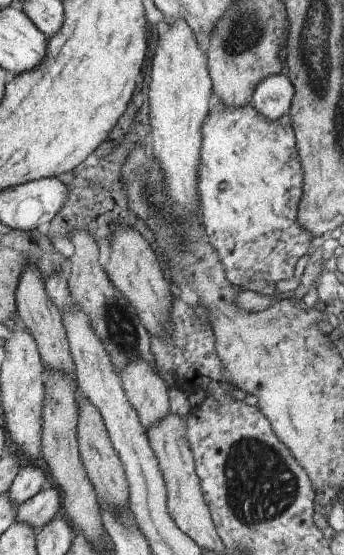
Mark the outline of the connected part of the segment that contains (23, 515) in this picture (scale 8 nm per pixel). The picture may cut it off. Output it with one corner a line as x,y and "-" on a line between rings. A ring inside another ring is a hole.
44,488
17,508
17,520
28,523
36,532
46,526
61,508
58,488

